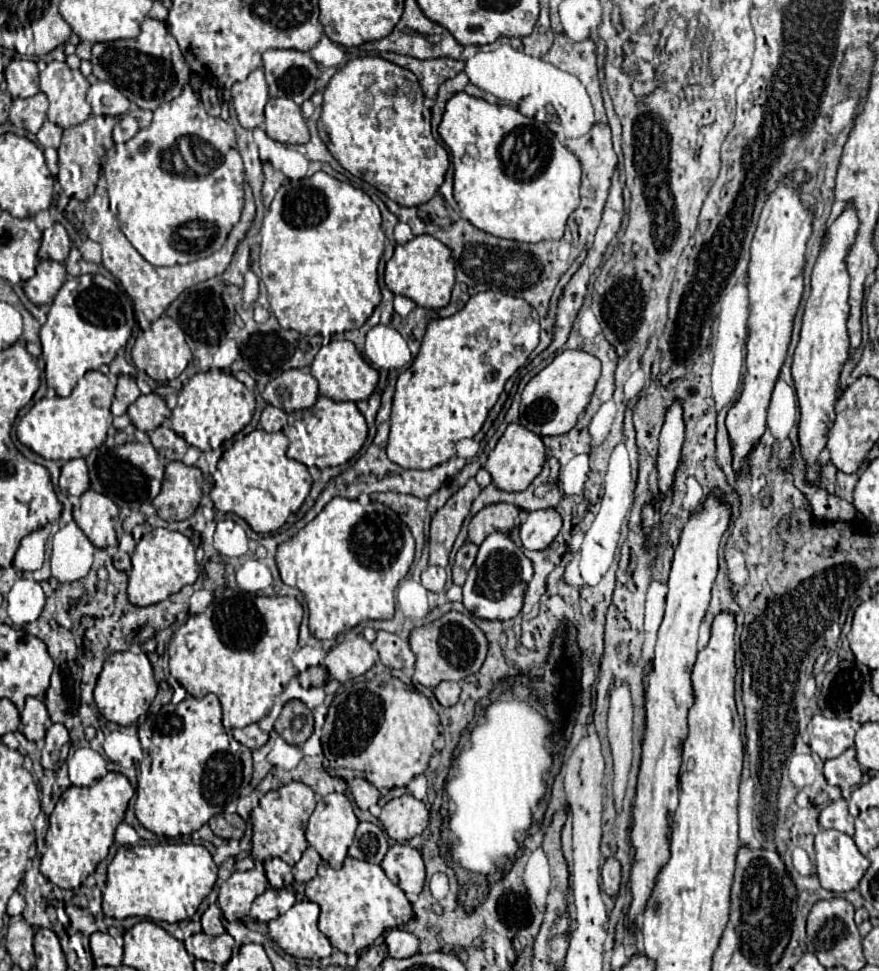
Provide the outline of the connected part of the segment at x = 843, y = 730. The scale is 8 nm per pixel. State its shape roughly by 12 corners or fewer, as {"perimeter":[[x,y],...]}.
{"perimeter":[[824,707],[807,726],[809,746],[829,760],[853,746],[859,722]]}

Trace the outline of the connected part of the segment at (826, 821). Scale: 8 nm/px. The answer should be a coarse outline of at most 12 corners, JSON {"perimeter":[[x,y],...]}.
{"perimeter":[[844,798],[833,800],[819,814],[821,828],[849,836],[853,816]]}

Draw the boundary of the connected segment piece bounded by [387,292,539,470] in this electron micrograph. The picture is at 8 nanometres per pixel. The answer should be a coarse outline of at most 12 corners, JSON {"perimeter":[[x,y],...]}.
{"perimeter":[[523,298],[431,320],[397,380],[387,456],[429,470],[473,438],[539,344]]}

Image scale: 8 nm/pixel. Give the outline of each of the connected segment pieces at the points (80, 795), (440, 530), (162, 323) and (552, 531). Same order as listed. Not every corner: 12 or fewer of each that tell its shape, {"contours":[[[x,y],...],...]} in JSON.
{"contours":[[[119,772],[69,786],[49,816],[41,874],[93,874],[133,794]],[[471,478],[435,512],[429,564],[447,566],[451,546],[481,492]],[[175,320],[141,332],[133,364],[155,382],[177,378],[193,354]],[[553,508],[529,512],[521,542],[545,550],[559,534],[561,514]]]}

